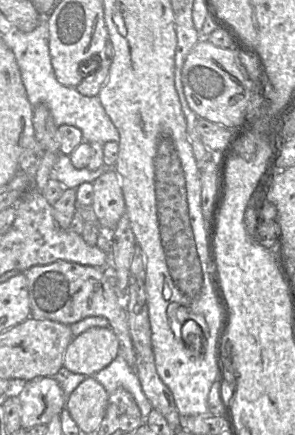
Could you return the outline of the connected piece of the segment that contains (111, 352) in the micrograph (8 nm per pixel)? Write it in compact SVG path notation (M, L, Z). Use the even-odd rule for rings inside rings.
M91 327L73 338L64 354L63 367L93 376L119 355L119 342L112 328Z

